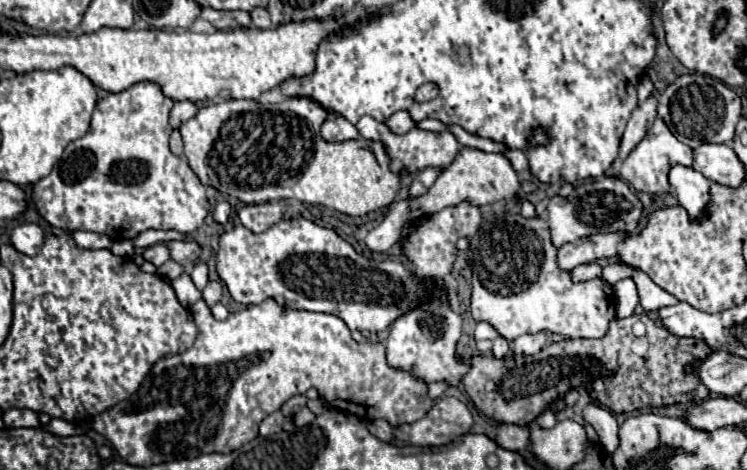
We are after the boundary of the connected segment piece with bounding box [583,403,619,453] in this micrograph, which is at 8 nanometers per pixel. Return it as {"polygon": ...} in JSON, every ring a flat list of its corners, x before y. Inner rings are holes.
{"polygon":[[589,403,583,409,583,417,599,433,601,445,605,447,605,451,613,453,617,449,617,445,619,445,619,437,617,437,619,425,617,425,617,419,613,417,613,413,603,409,603,407,599,407,597,403]]}

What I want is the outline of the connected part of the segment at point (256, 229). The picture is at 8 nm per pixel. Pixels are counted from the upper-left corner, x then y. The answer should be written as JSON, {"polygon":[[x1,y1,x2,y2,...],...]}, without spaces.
{"polygon":[[261,203,261,205,245,205,239,211,239,221,251,229,253,233,261,233,283,219,283,209,279,203]]}

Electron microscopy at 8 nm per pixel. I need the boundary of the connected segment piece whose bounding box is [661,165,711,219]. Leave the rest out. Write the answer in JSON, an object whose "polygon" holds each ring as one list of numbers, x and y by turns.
{"polygon":[[683,165,671,167,671,171,669,171,669,181,671,181,671,187,673,187,671,195,661,193,661,195,665,195,665,205,666,199,669,199,670,206,681,203,681,205,689,211,691,219,695,219,697,213,699,213,699,211,707,205,707,201,709,201,709,185,711,185,711,181,705,179,705,177,703,177,701,173,697,173,695,169,683,167]]}

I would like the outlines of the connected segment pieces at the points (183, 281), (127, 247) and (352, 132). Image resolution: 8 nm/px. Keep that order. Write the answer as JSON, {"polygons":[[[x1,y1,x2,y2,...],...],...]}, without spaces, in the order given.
{"polygons":[[[181,273,177,279,171,282,171,285,183,307,191,307,197,299,201,299,201,293,195,289,189,273]],[[115,241,113,247,111,247,111,253,119,255,119,257,125,257,125,259,131,259,133,253,135,253,135,247,133,247,133,241]],[[337,117,333,121,325,121,323,123,321,135,327,141,345,141,345,139,357,139,359,137,359,131,345,117]]]}

